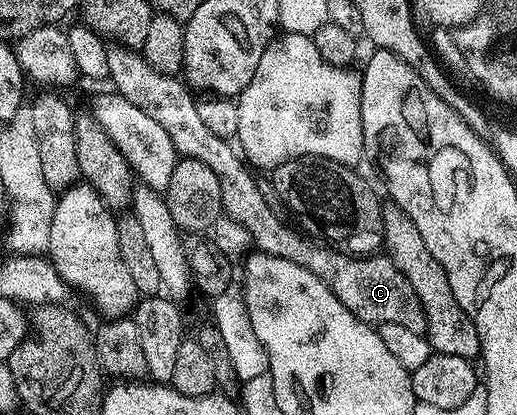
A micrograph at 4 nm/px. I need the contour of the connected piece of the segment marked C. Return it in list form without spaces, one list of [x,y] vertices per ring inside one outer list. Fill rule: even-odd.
[[[135,49],[108,50],[108,63],[107,79],[119,90],[118,98],[137,106],[146,116],[153,117],[157,125],[161,125],[161,129],[169,135],[176,156],[201,161],[217,175],[220,179],[222,210],[226,218],[240,223],[262,254],[281,257],[285,261],[293,261],[293,265],[301,265],[301,269],[309,269],[309,273],[321,280],[335,294],[337,301],[345,305],[345,309],[356,315],[362,323],[378,325],[392,322],[405,325],[410,332],[426,336],[427,322],[421,301],[417,301],[413,285],[405,281],[397,265],[393,265],[386,254],[349,255],[330,245],[320,245],[301,234],[294,226],[291,228],[286,222],[277,219],[276,214],[265,205],[262,193],[255,184],[256,176],[242,154],[228,140],[209,133],[209,129],[201,122],[196,96],[182,78],[157,73],[157,69],[148,65],[142,54]]]

